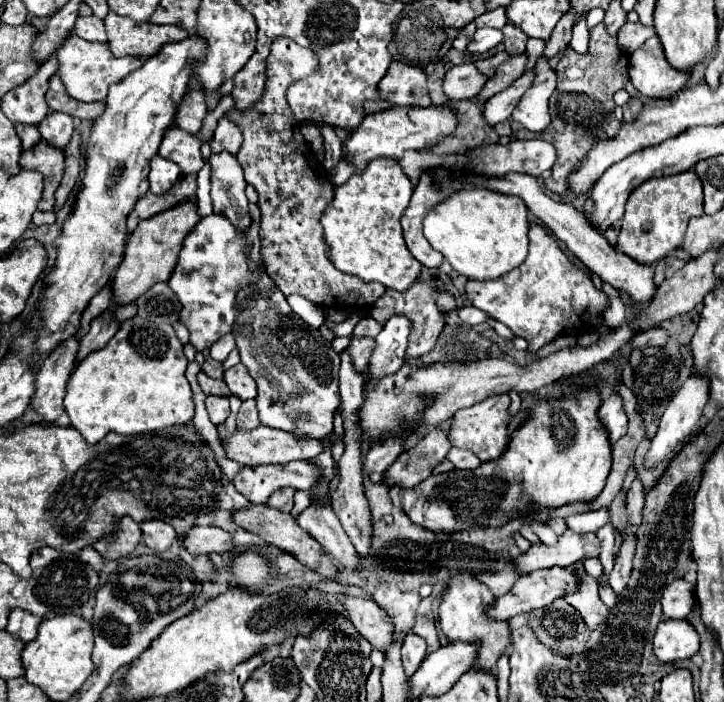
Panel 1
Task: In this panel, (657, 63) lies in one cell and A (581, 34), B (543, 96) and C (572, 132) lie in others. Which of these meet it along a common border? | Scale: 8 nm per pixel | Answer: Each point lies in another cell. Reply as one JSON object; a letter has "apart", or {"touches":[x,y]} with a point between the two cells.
{"A":"apart","B":"apart","C":{"touches":[627,67]}}

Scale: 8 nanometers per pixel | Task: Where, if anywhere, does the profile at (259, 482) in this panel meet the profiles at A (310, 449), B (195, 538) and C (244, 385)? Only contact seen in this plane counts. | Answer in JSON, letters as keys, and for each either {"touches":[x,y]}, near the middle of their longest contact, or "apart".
{"A":{"touches":[274,463]},"B":"apart","C":"apart"}

